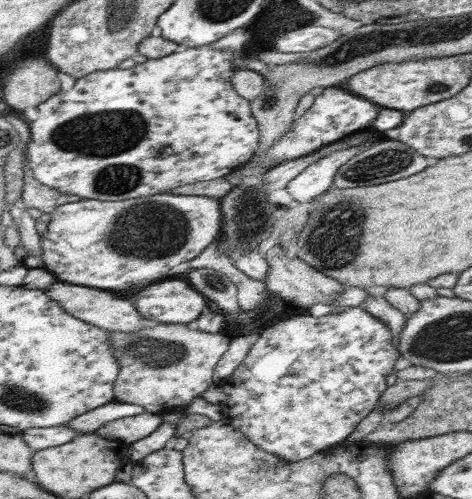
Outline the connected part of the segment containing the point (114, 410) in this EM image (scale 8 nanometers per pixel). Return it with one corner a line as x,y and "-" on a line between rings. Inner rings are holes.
117,400
105,404
100,408
95,408
83,414
78,418
67,423
70,428
80,431
81,434
96,432
99,428
112,422
113,420
120,420
121,418
138,416
144,414
147,410
137,404
128,404

